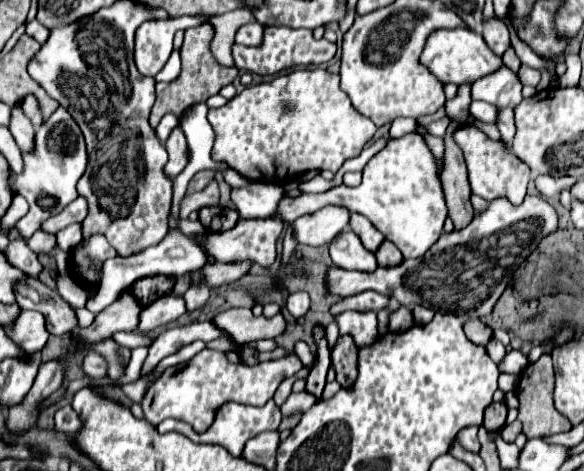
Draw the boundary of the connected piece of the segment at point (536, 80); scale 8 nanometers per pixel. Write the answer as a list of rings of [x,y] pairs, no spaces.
[[[520,66],[520,72],[518,72],[518,78],[520,78],[520,82],[524,84],[524,86],[532,86],[532,88],[536,88],[538,84],[540,84],[540,70],[532,70],[532,68],[528,68],[528,66]]]

